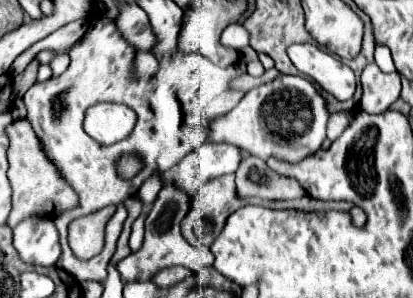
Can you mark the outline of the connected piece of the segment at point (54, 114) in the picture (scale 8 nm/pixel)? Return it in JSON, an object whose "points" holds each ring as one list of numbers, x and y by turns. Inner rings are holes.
{"points":[[100,16,98,20,92,20,88,24,84,42,80,42,70,52,72,62,70,62,68,70,62,76,54,76,46,82,36,82,24,94,24,102,28,108,28,120,32,122,42,148,46,150,50,160,60,168,64,178,70,182,70,186,78,194,76,208,54,216,54,224,58,228,60,246,62,246,62,254,60,254,60,260,56,262,56,266,60,270,68,272,70,276,74,276,78,282,86,282,86,280,104,282,106,280,106,266,116,252,116,242,122,232,122,224,128,216,124,200,130,198,132,194,136,194,136,190,142,186,142,182,148,180,158,170,156,158,158,158,160,146,158,146,156,132,154,132,154,114,150,110,144,84,134,80,134,76,132,76,134,52,136,52,136,48,132,48,132,44,128,44,128,40,124,40,124,36,118,32,114,20],[98,102,118,102,118,104,130,106,138,116,134,132,128,138,124,138,112,146,102,146,94,138,90,138,82,128,82,120,84,120,86,108,90,108],[128,154,138,156,142,162,142,170,132,180,126,180,118,174,118,160],[110,204,116,206,116,214,110,220,104,250,90,260,78,260,76,256,72,256,72,250,66,240,68,224,74,218,80,218,84,214,90,214,90,212,100,210]]}

